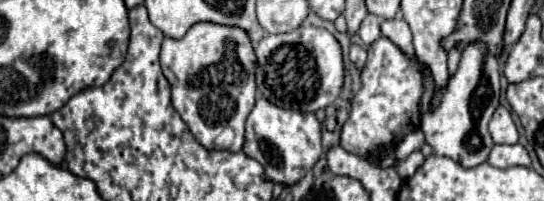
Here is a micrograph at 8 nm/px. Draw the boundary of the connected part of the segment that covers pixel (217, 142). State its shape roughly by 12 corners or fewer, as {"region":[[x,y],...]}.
{"region":[[246,31],[164,37],[172,105],[206,149],[240,151],[256,101]]}

